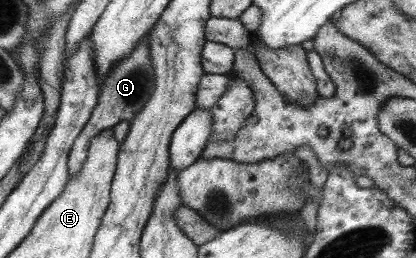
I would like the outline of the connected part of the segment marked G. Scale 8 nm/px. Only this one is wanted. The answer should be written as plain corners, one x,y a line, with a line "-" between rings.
145,33
121,60
114,62
108,68
106,77
102,80
102,85
98,90
98,97
90,117
75,137
70,148
66,162
68,178
78,174
79,169
83,166
91,138
101,131
110,130
121,120
130,121
135,118
136,113
144,107
144,104
147,104
154,80
150,48
148,47
149,39
149,33

